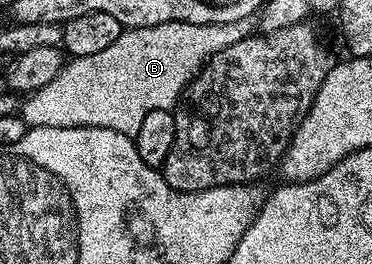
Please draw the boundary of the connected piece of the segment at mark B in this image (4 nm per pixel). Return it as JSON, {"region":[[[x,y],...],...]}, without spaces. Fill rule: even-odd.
{"region":[[[250,17],[226,24],[188,24],[172,20],[159,26],[126,28],[105,50],[70,59],[62,67],[61,75],[24,99],[19,115],[29,128],[106,128],[124,136],[136,137],[139,125],[143,123],[143,118],[147,118],[147,114],[151,114],[151,110],[176,109],[181,91],[205,67],[208,60],[219,50],[245,39],[254,28],[254,21]]]}

